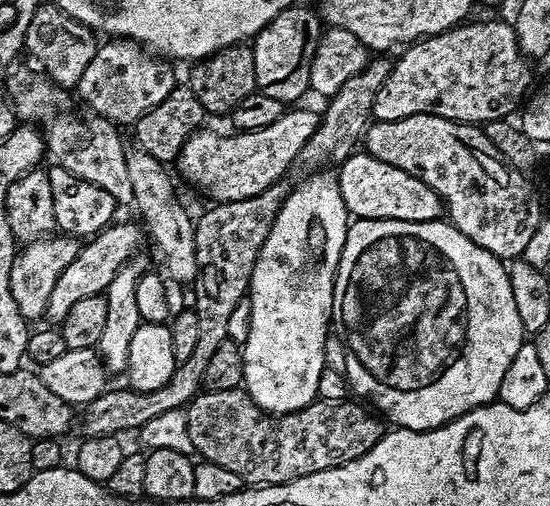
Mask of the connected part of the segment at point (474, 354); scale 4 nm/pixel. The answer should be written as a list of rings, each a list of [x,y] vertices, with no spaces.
[[[354,219],[346,234],[344,249],[340,253],[340,265],[338,266],[336,277],[334,278],[334,314],[332,319],[347,349],[345,376],[347,384],[352,388],[353,394],[355,391],[356,394],[363,395],[363,397],[358,396],[363,400],[371,399],[371,401],[375,403],[373,406],[377,408],[387,420],[390,418],[391,421],[394,422],[391,424],[393,424],[395,428],[405,429],[407,431],[431,431],[432,429],[442,427],[446,423],[452,422],[453,419],[459,419],[461,415],[468,413],[472,409],[484,407],[487,403],[495,402],[498,397],[498,390],[500,389],[500,381],[504,381],[504,373],[508,373],[508,365],[512,365],[512,357],[516,357],[516,353],[520,353],[520,345],[524,341],[524,332],[520,325],[520,316],[516,314],[516,301],[512,297],[512,285],[510,284],[510,273],[507,264],[503,262],[503,260],[497,259],[492,253],[488,253],[488,249],[480,249],[480,245],[476,245],[471,239],[464,237],[464,233],[460,233],[460,229],[456,229],[453,223],[443,221],[442,219],[420,221],[419,223],[416,221],[396,221],[395,219]]]

